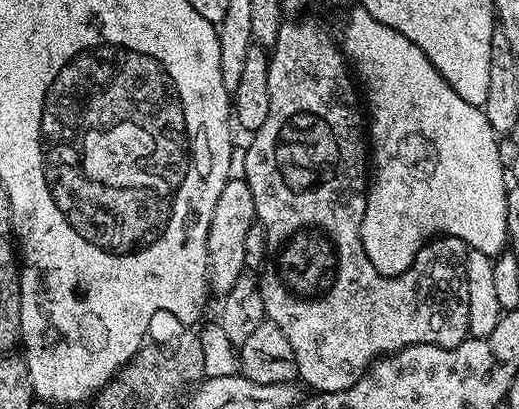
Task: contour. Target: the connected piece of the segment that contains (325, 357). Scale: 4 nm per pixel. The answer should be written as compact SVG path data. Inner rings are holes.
M291 17L288 18L281 25L281 29L277 33L277 41L275 46L270 48L269 58L267 60L267 68L269 69L269 117L265 117L265 125L261 125L261 129L257 129L251 136L251 144L247 147L247 152L243 155L243 171L241 171L242 178L246 179L249 185L249 193L253 193L253 205L255 206L255 218L258 226L265 233L267 238L267 253L261 264L261 272L258 276L259 288L261 289L261 297L265 301L265 309L267 310L267 319L270 322L276 323L281 329L281 333L285 333L285 337L289 337L289 345L293 349L295 354L295 360L297 361L297 369L299 370L298 378L304 379L305 382L311 386L312 392L318 393L321 391L340 391L341 389L349 389L349 385L353 385L357 382L362 375L367 372L368 367L377 359L383 358L384 355L394 355L395 352L405 349L406 347L412 347L413 345L421 345L422 343L432 343L438 347L456 347L461 345L469 337L469 289L467 288L467 282L465 281L465 261L467 260L468 246L463 243L457 237L452 235L441 235L426 243L423 248L417 253L417 257L413 261L413 265L409 269L405 269L405 273L400 275L380 275L378 269L371 264L369 257L365 253L363 248L363 242L361 241L361 221L365 217L365 209L367 208L367 188L369 186L369 147L365 142L365 115L359 112L359 99L361 103L361 95L357 90L356 84L353 82L352 72L349 70L349 64L343 54L342 46L318 23L315 19L299 19L303 17Z

